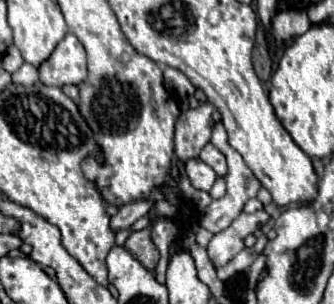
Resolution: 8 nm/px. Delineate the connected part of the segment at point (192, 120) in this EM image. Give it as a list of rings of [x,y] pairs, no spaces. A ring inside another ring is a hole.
[[[200,103],[196,109],[184,111],[176,121],[174,151],[176,157],[186,163],[192,157],[198,157],[202,147],[210,141],[214,123],[220,121],[220,111],[212,103]]]

